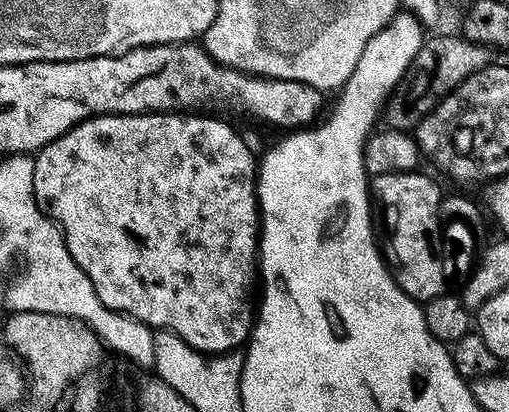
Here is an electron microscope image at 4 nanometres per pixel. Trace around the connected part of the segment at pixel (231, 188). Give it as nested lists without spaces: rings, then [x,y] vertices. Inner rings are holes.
[[[144,112],[140,116],[93,116],[91,120],[85,120],[83,124],[77,124],[72,130],[68,130],[60,138],[56,138],[51,144],[45,144],[39,148],[33,157],[34,173],[32,174],[32,186],[34,187],[34,197],[38,203],[39,210],[54,221],[62,230],[62,237],[66,239],[68,254],[80,266],[80,270],[86,272],[87,278],[92,282],[100,302],[108,306],[114,312],[125,312],[127,316],[134,317],[140,324],[148,324],[151,329],[166,329],[178,335],[184,343],[194,348],[198,352],[207,354],[228,353],[241,349],[249,341],[250,333],[254,327],[256,319],[255,301],[250,301],[250,295],[256,292],[256,273],[259,271],[258,266],[258,238],[260,235],[260,217],[258,215],[258,190],[256,187],[256,156],[250,153],[248,145],[242,141],[242,136],[230,124],[225,124],[225,119],[215,118],[210,114],[167,114],[164,112]]]

